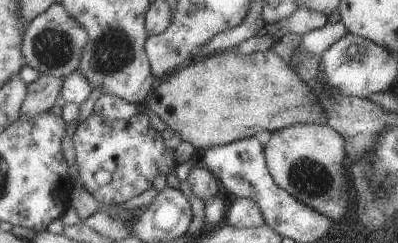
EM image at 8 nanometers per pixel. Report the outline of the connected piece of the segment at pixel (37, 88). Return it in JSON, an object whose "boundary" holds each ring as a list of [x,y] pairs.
{"boundary":[[[40,75],[26,85],[24,102],[20,105],[20,112],[26,116],[36,116],[48,111],[58,94],[60,94],[61,78]]]}

